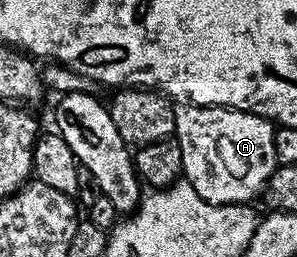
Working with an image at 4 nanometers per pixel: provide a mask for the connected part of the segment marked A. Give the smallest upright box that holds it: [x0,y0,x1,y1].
[174,105,278,206]

